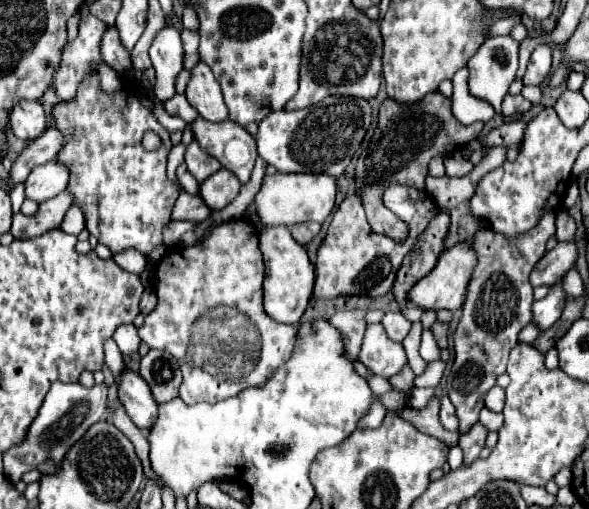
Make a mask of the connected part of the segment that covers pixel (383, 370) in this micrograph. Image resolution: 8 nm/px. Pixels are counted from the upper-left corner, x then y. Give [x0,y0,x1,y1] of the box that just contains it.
[359,324,407,378]

